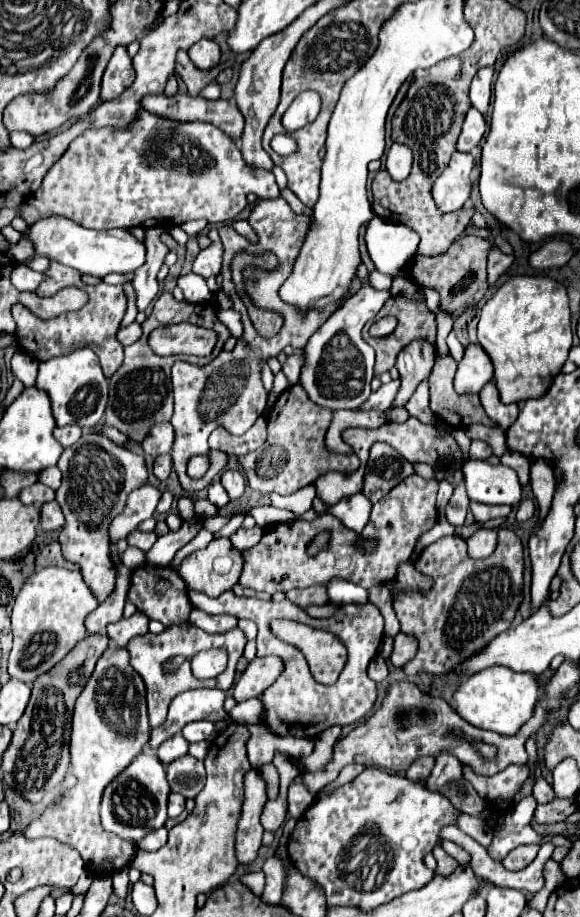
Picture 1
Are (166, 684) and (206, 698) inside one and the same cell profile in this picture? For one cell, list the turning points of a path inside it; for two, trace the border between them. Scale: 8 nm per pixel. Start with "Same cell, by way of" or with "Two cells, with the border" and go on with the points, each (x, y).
Two cells, with the border (153, 728), (159, 727), (164, 723), (172, 699), (176, 695), (188, 691), (188, 689), (202, 687), (218, 688), (226, 693)

